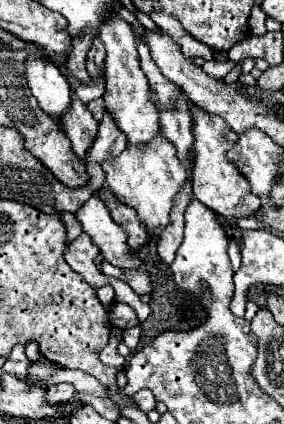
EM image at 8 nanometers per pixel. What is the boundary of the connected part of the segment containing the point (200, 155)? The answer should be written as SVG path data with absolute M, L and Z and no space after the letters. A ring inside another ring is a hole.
M189 103L191 105L191 115L195 119L195 129L193 129L193 135L195 135L195 161L193 161L193 195L205 203L207 207L211 207L217 215L223 215L223 217L249 217L249 215L255 215L259 211L259 201L257 197L249 191L249 183L245 183L245 177L225 159L225 143L221 143L221 135L225 135L225 129L229 131L229 127L225 127L221 123L221 119L217 119L217 115L209 115L207 111L199 109L197 105Z

